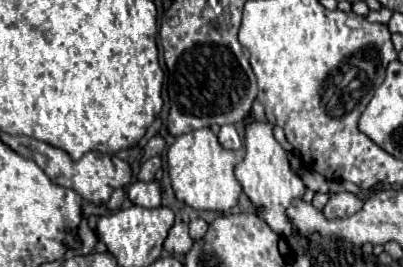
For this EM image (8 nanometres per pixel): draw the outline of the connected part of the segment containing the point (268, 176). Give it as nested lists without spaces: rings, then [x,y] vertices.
[[[248,121],[244,127],[244,147],[246,155],[240,165],[236,165],[236,179],[240,181],[250,203],[262,209],[262,219],[282,237],[292,233],[292,225],[286,217],[286,207],[304,195],[306,187],[302,179],[290,169],[286,149],[274,139],[274,125],[262,121]]]

